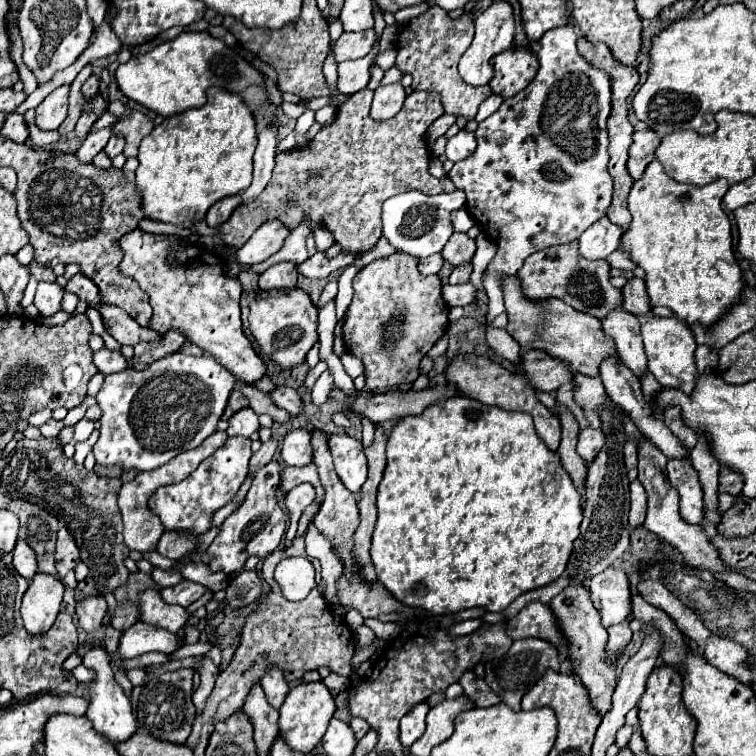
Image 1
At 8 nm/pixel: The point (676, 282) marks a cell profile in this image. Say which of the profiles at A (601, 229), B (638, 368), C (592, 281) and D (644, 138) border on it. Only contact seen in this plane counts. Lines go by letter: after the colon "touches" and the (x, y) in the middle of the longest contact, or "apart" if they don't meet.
A: touches (620, 240)
B: apart
C: apart
D: touches (644, 170)

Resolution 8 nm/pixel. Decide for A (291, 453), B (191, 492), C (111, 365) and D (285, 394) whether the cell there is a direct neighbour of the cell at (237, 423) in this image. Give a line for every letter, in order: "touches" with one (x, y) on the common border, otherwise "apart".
A: apart
B: touches (239, 435)
C: apart
D: apart

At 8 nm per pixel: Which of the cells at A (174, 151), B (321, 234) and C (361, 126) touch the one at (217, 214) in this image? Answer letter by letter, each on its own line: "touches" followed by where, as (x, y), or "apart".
A: touches (220, 200)
B: apart
C: touches (230, 216)

